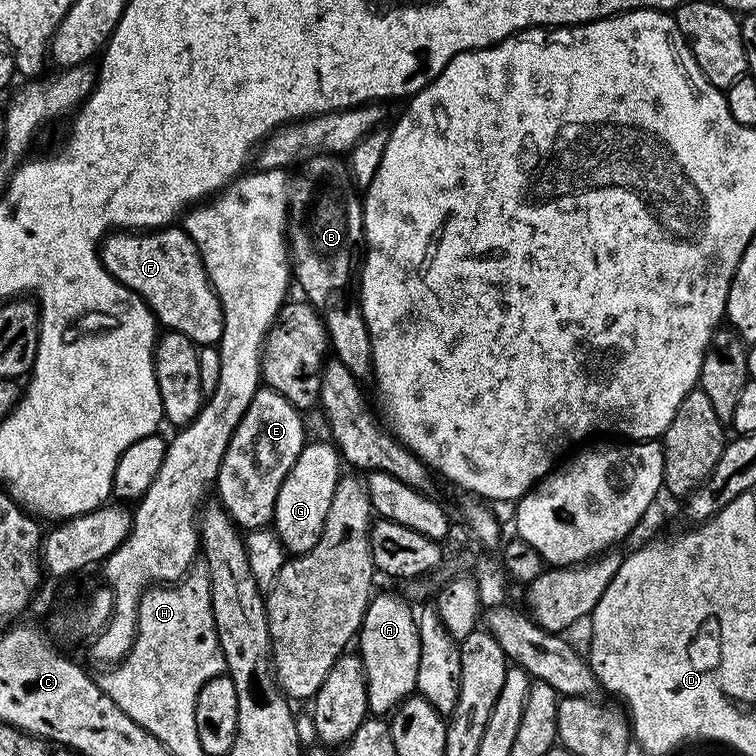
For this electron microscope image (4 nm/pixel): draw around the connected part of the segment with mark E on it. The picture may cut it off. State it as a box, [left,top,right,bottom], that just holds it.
[214,386,306,530]

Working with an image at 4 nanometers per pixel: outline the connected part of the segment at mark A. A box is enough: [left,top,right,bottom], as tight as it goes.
[358,591,420,718]

